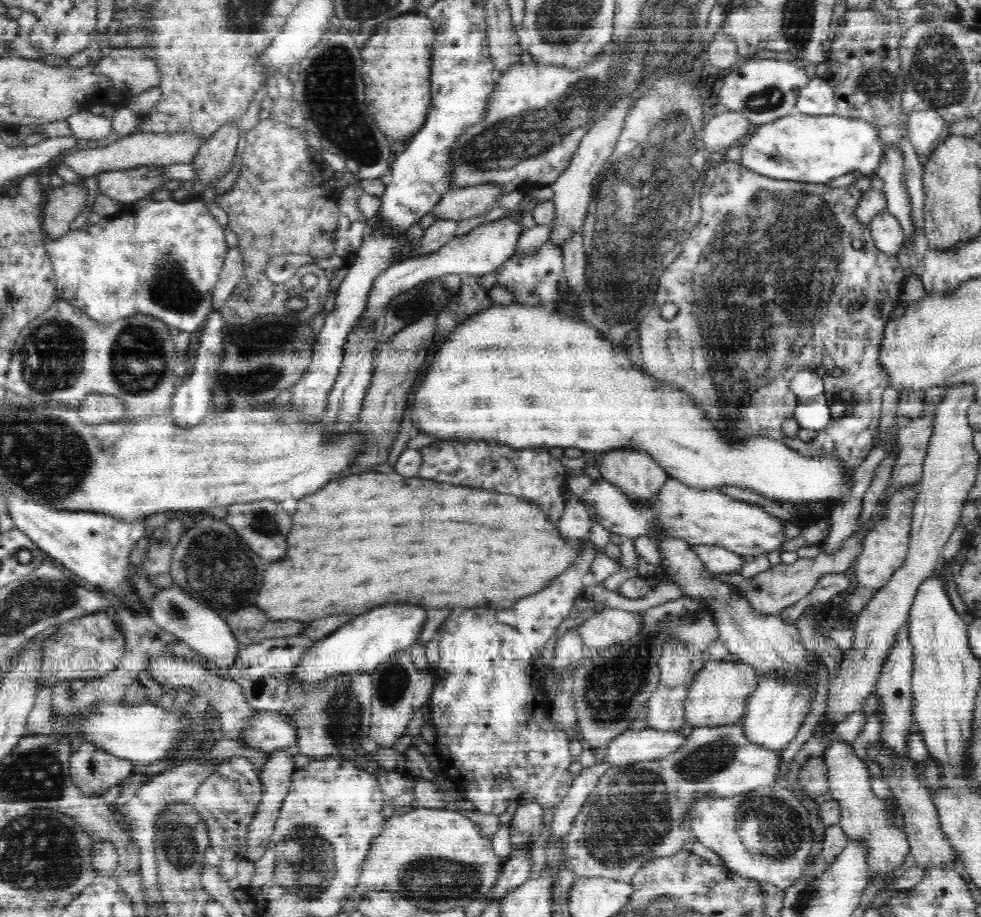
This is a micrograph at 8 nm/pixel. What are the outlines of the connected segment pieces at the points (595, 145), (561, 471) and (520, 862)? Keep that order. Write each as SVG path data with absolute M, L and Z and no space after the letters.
M627 95L623 97L610 111L582 138L576 153L573 154L568 168L560 174L551 184L554 191L553 204L555 205L554 228L549 238L554 239L561 248L571 239L574 233L583 232L583 224L587 216L588 206L592 198L592 183L597 177L601 166L612 154L618 143L621 131L624 129L626 116L629 114L631 106L634 104L634 97Z
M446 441L432 442L419 450L423 461L418 477L517 496L536 503L554 524L564 514L562 490L566 484L566 467L560 459L550 457L546 447L509 447L488 441Z
M516 852L512 858L506 859L497 881L493 886L491 898L500 900L514 888L524 884L529 878L532 860L530 852Z

